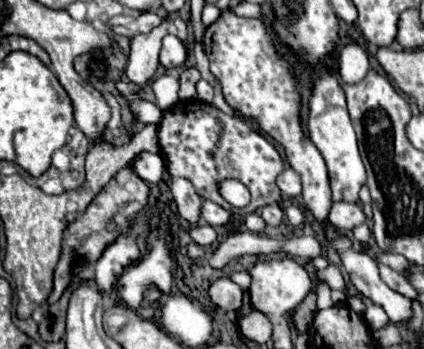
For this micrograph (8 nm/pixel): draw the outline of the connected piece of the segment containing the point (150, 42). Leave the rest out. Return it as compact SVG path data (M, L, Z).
M168 21L158 25L146 35L132 37L132 51L130 61L126 67L126 75L138 87L146 85L158 71L158 53L162 47L162 39L168 33Z

